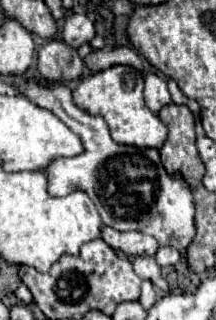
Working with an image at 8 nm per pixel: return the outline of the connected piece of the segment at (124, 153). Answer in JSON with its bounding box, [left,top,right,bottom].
[19,81,195,255]

